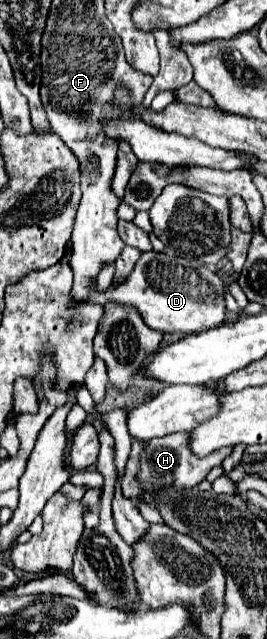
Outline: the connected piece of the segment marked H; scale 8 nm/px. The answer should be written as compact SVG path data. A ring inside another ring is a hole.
M171 433L167 437L153 439L153 441L147 443L145 453L141 455L141 471L139 471L137 479L139 479L141 487L143 487L143 491L159 489L159 487L165 487L165 485L191 489L193 485L201 483L213 467L221 465L221 461L225 457L229 457L231 451L233 451L233 447L217 449L217 451L213 451L207 457L197 457L191 451L191 437L189 437L189 433Z

